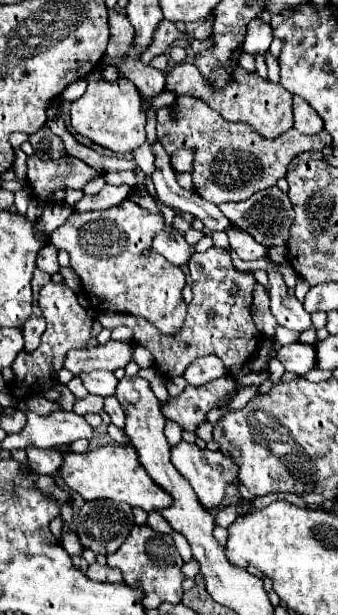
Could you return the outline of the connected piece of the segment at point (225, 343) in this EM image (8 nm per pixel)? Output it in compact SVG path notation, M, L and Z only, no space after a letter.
M210 248L204 254L192 254L190 262L190 278L192 278L192 290L194 298L188 304L188 316L184 322L184 328L176 336L162 336L144 318L120 314L120 312L100 312L98 322L114 330L116 326L128 326L134 332L134 342L148 348L152 341L158 340L154 346L154 356L158 356L158 370L168 376L182 376L185 369L198 357L214 354L218 356L228 372L236 364L246 364L252 352L258 348L258 330L252 322L252 300L254 300L254 286L258 280L252 272L240 272L232 266L232 258L228 250L224 248Z

